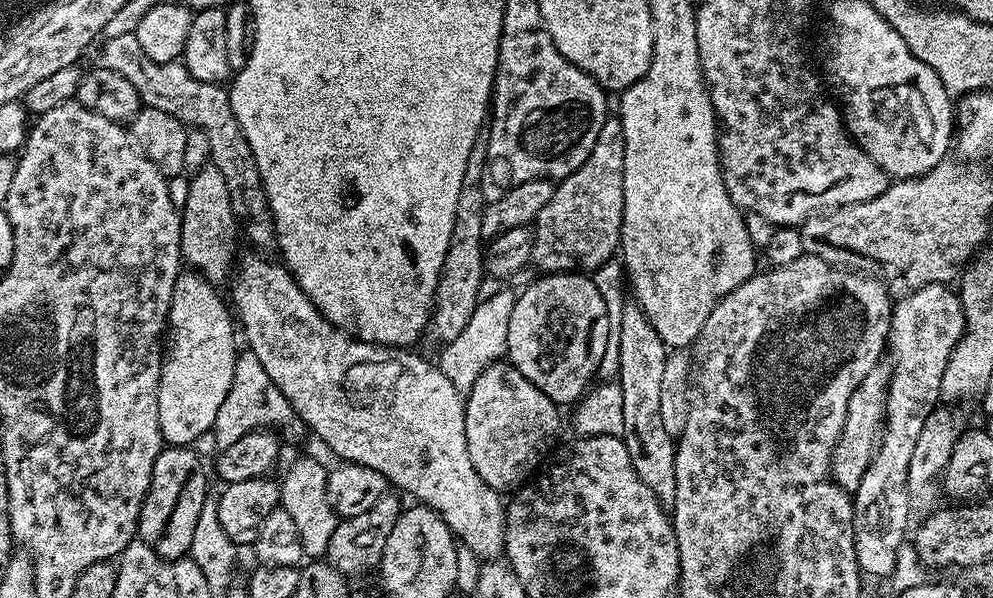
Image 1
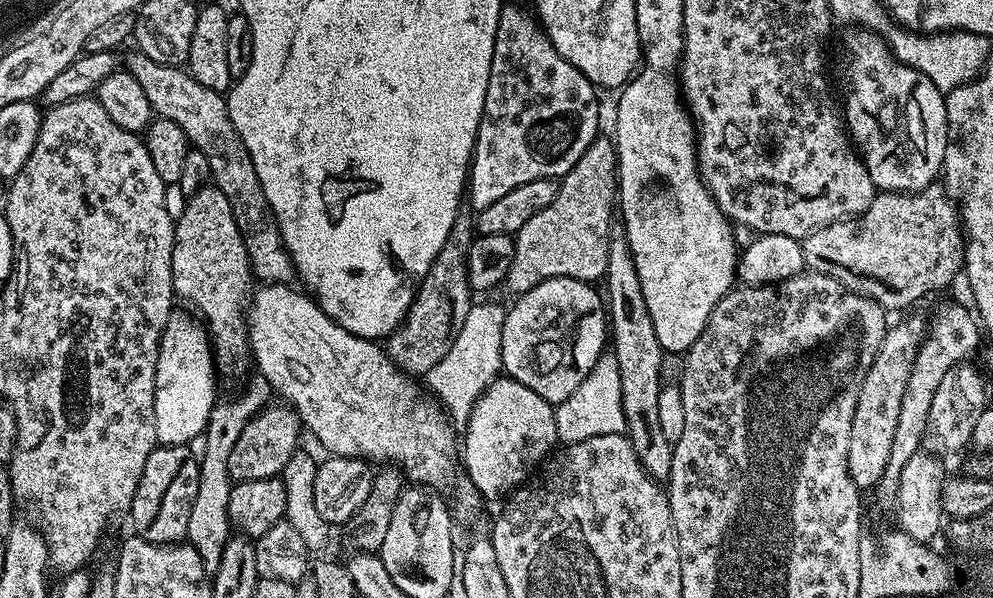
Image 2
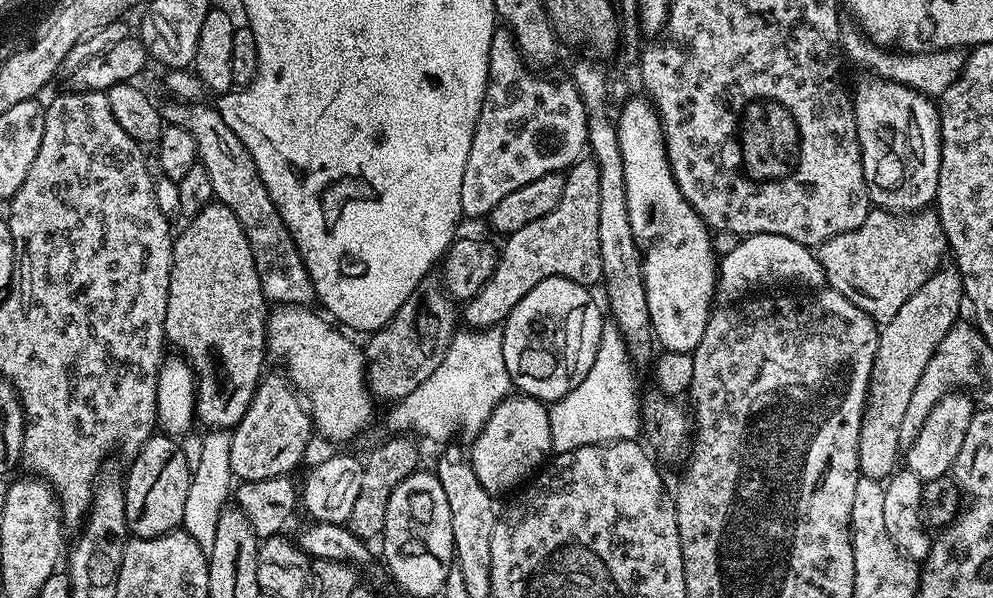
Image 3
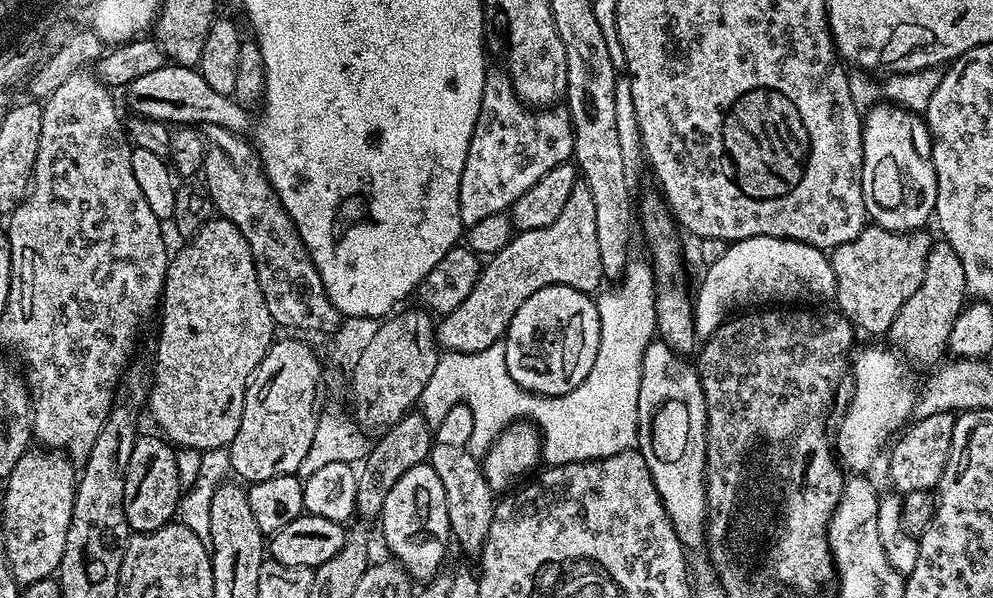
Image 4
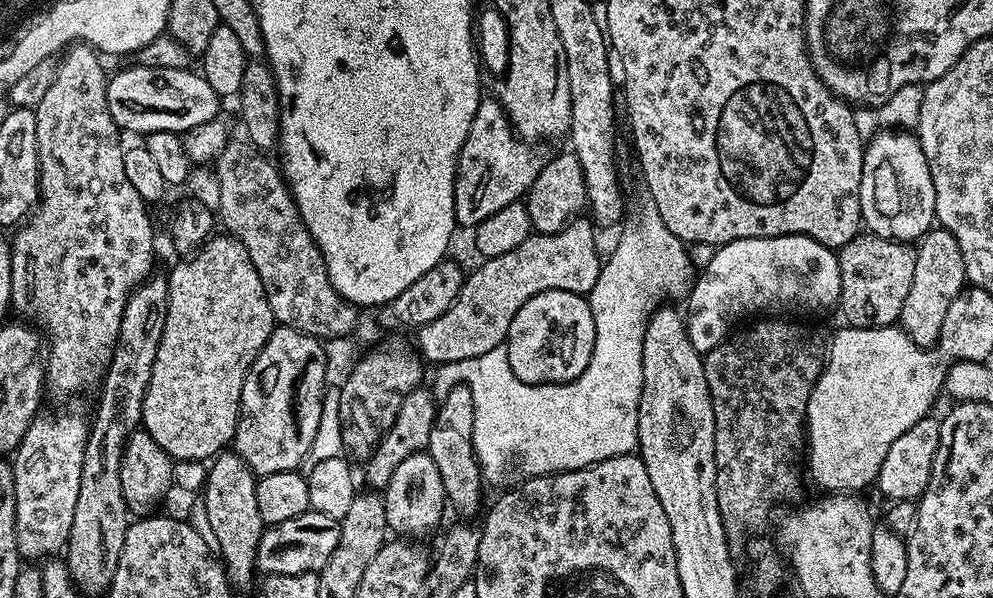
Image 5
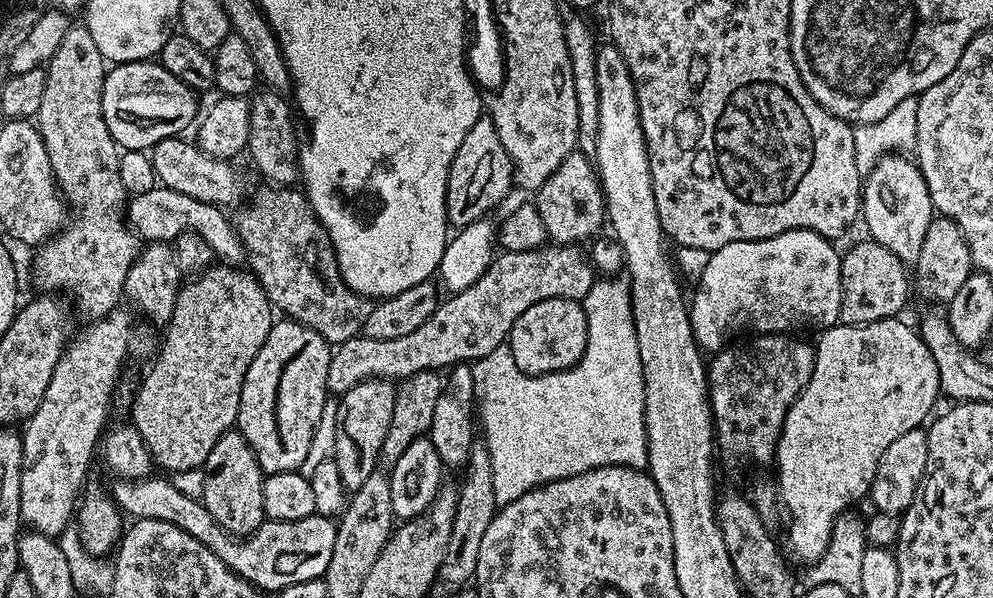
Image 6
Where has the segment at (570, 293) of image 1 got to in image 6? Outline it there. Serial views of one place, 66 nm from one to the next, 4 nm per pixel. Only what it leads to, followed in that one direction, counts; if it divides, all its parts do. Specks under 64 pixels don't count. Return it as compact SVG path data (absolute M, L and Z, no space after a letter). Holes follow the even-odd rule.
M550 298L530 306L508 331L506 345L518 362L518 370L531 376L558 373L574 367L586 350L586 314L577 301Z

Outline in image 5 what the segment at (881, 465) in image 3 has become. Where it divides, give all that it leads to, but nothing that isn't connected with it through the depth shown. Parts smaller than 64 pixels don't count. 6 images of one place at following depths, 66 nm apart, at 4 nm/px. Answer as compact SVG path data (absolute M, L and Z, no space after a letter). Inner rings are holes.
M933 226L921 236L916 248L914 262L914 282L910 282L910 294L906 294L906 302L902 302L899 327L904 333L923 348L932 348L939 341L942 322L946 319L946 310L950 310L950 302L958 298L958 294L966 287L962 250L958 250L958 240L950 230Z

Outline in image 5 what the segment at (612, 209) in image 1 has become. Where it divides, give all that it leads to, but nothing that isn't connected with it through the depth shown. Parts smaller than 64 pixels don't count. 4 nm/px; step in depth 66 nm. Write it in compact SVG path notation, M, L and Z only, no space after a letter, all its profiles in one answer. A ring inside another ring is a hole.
M577 218L551 238L532 234L513 252L485 259L481 268L467 273L450 310L434 318L434 322L422 325L415 333L414 344L419 355L432 366L478 358L478 354L486 354L486 350L507 341L514 314L518 314L530 298L546 290L566 290L584 296L594 282L598 282L602 263L602 256L596 253L595 231L591 219Z

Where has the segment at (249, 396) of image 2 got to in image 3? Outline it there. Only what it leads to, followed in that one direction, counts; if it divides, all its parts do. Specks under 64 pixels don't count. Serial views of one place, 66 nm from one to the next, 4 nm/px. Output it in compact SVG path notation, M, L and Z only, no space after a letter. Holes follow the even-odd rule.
M208 430L203 433L203 438L198 468L191 471L182 528L190 534L190 538L194 538L194 542L198 542L198 546L202 546L203 552L209 555L214 546L219 515L234 492L234 477L230 466L232 434L228 430Z

